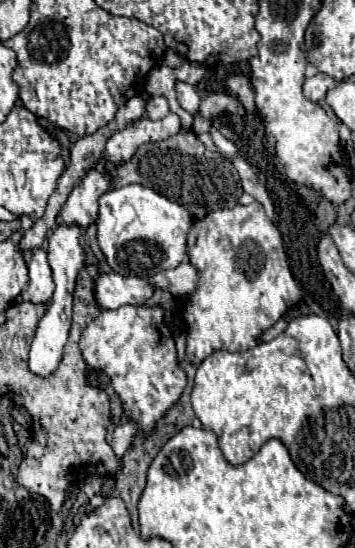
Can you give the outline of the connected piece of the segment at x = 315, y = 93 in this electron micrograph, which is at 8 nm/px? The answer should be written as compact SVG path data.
M318 72L316 76L312 76L312 78L308 78L306 82L304 82L304 96L308 98L308 100L312 100L312 102L318 102L318 100L322 100L324 96L326 96L326 92L330 90L330 88L334 88L338 82L334 80L334 78L330 78L328 74L322 74L322 72Z

